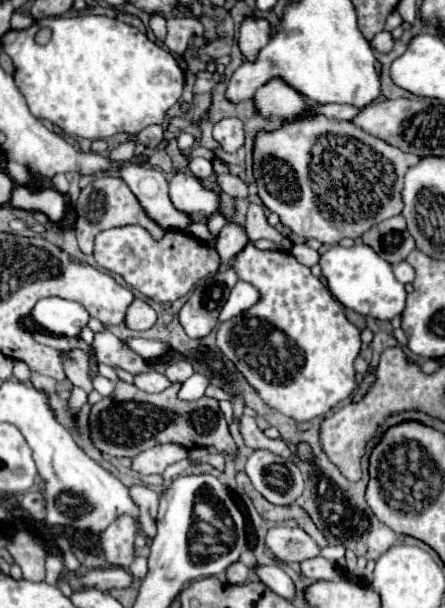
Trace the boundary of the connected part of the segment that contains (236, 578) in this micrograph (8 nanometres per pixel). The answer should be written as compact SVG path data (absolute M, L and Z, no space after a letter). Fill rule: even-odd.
M234 562L226 570L226 580L228 580L228 584L244 584L246 578L248 578L248 572L250 572L250 568L246 564Z

